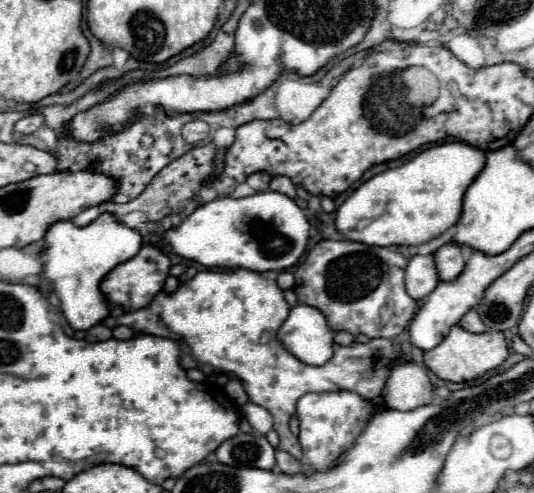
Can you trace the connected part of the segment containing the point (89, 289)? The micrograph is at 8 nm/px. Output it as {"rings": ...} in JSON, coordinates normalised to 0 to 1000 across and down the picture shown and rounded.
{"rings":[[[193,432],[163,460],[144,460],[133,448],[110,448],[92,460],[84,489],[88,501],[77,513],[81,558],[99,570],[99,586],[110,598],[114,631],[125,655],[140,671],[163,671],[204,639],[204,611],[189,602],[189,570],[227,529],[253,521],[268,485],[253,465],[234,460],[212,436]]]}

